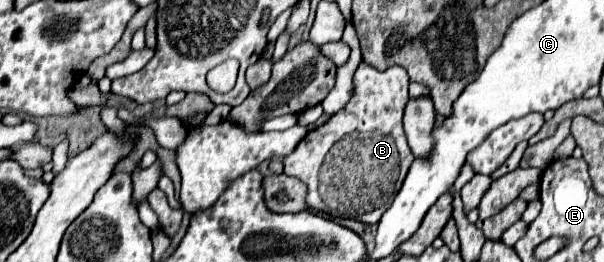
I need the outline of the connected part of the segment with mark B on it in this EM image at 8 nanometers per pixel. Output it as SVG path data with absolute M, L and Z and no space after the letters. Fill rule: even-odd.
M360 63L354 75L354 97L350 99L350 105L332 115L324 125L308 131L304 141L300 141L300 145L284 157L284 173L290 173L306 183L306 201L310 209L324 213L326 203L330 211L328 215L332 217L348 217L364 223L380 221L384 209L392 205L392 197L382 197L380 189L390 189L392 185L388 181L396 181L396 185L400 185L414 161L402 129L402 113L408 101L408 81L410 79L400 65L378 71ZM360 173L368 173L368 181L360 181ZM372 177L378 177L376 189ZM348 197L350 203L354 199L352 209L344 205L348 203ZM360 213L364 213L364 217L360 217Z

